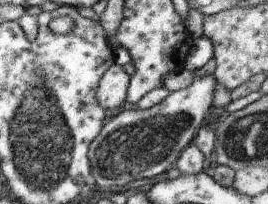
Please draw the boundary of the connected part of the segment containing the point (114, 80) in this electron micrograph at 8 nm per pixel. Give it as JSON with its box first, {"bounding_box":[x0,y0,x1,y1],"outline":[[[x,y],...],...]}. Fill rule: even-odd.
{"bounding_box":[94,63,129,111],"outline":[[[113,63],[106,72],[102,74],[95,88],[94,98],[105,110],[117,111],[126,104],[129,76],[124,73],[120,66]]]}

